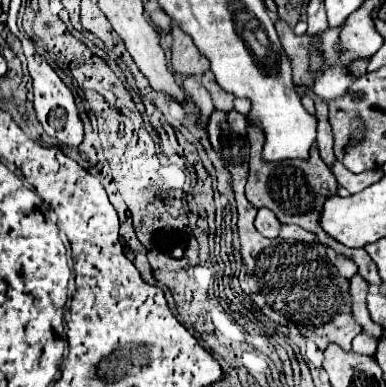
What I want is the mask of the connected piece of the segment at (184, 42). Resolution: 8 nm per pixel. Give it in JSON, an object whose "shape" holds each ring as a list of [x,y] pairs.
{"shape":[[[175,23],[171,25],[171,37],[173,37],[173,45],[171,45],[173,71],[179,73],[181,77],[187,77],[187,75],[201,77],[209,69],[209,59],[199,53],[191,37],[183,33]]]}

